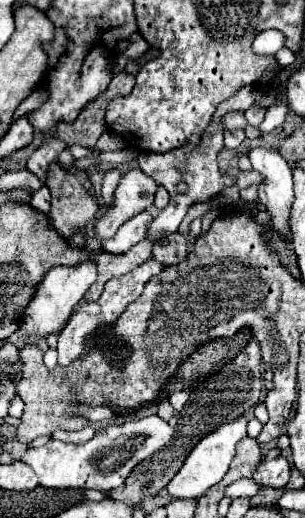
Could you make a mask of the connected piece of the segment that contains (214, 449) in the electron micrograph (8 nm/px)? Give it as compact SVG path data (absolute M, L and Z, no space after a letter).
M240 416L228 424L222 424L218 430L210 432L208 436L204 436L192 448L192 452L188 454L180 472L170 480L168 494L176 494L176 498L200 498L210 486L218 484L218 480L222 480L222 476L230 468L230 462L236 454L236 444L246 438L246 426L248 426L248 420Z

